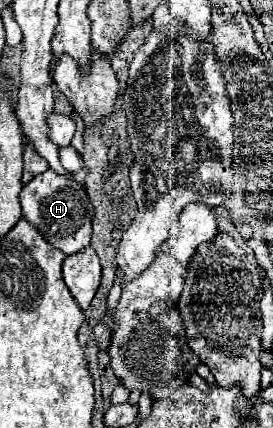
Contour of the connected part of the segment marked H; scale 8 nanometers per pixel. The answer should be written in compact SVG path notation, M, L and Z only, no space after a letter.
M48 168L22 188L20 204L22 204L22 218L34 224L34 228L42 232L44 240L50 246L62 250L64 254L76 254L90 244L94 206L90 204L88 192L82 182L68 176L58 176L58 172Z

